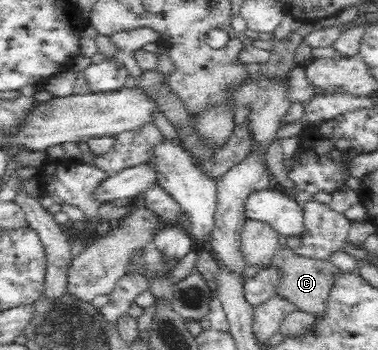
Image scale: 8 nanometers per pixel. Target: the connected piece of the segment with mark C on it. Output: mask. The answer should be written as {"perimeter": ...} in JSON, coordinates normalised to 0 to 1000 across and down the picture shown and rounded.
{"perimeter":[[[735,700],[720,740],[690,766],[698,763],[722,766],[738,780],[738,800],[728,809],[728,834],[741,849],[767,857],[780,871],[780,883],[796,883],[825,900],[854,891],[886,780],[894,774],[894,766],[868,740],[799,734],[762,703]]]}

